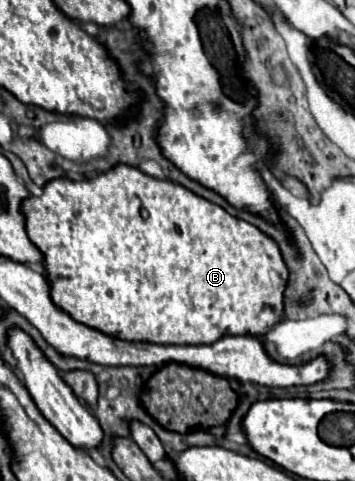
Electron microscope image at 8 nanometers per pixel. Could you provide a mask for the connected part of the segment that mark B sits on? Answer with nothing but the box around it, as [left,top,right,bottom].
[20,164,288,344]

